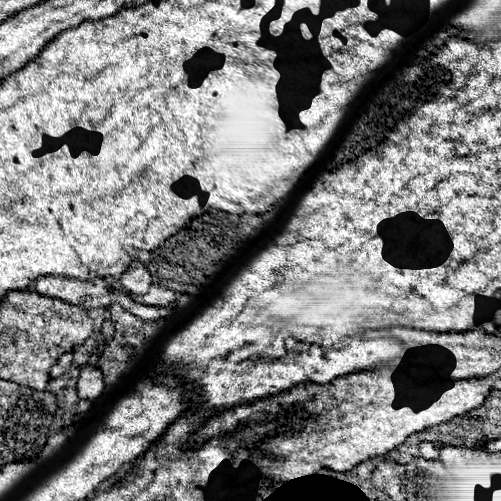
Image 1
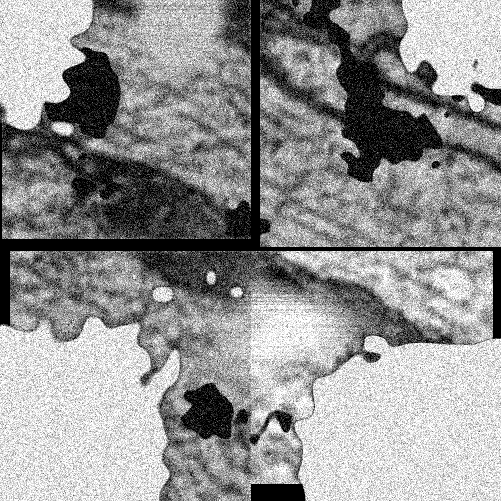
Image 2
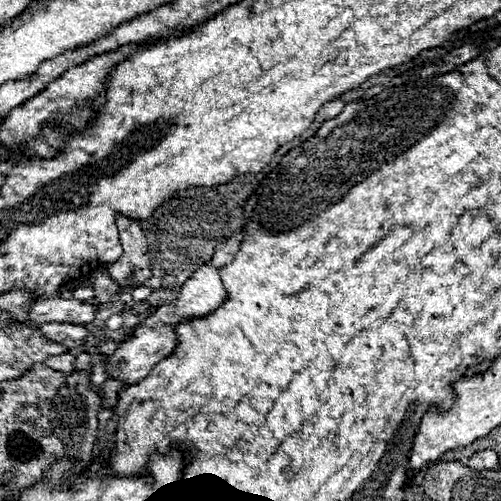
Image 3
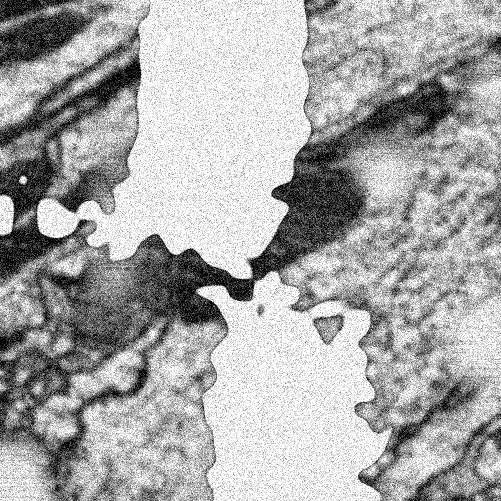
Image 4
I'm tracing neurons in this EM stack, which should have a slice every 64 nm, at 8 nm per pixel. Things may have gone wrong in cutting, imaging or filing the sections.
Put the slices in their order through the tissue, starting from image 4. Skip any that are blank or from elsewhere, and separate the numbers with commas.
4, 3, 2, 1

